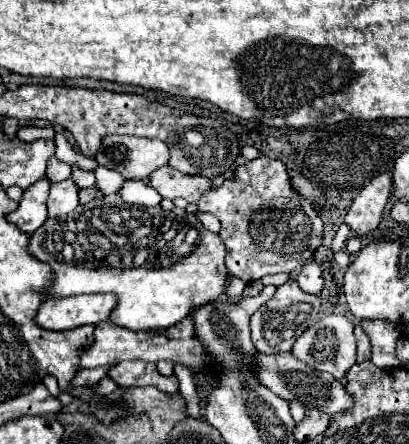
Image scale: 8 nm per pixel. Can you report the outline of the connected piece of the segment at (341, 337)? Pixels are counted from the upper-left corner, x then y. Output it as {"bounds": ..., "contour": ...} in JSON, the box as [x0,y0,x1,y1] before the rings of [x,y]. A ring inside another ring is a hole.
{"bounds":[292,314,356,378],"contour":[[[330,314],[320,318],[316,324],[312,324],[292,346],[292,354],[296,354],[296,358],[300,358],[302,362],[308,362],[308,366],[312,366],[314,370],[320,372],[330,372],[334,374],[334,378],[342,378],[350,366],[356,362],[356,340],[354,340],[354,324],[352,320],[338,316],[338,314]]]}

